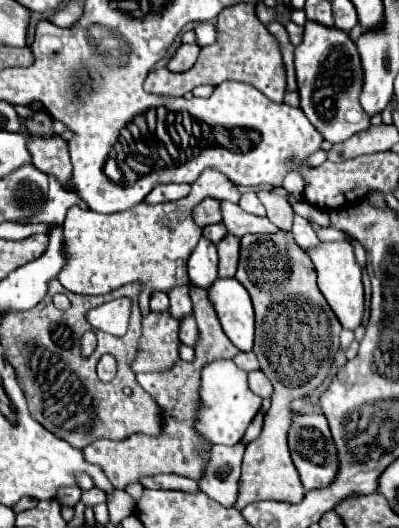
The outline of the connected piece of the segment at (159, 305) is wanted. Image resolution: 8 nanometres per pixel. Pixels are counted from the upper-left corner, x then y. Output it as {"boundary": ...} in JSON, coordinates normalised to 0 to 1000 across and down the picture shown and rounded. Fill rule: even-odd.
{"boundary":[[[386,555],[381,566],[376,566],[376,589],[386,593],[416,593],[426,581],[426,570],[421,570],[421,559],[416,555]]]}

